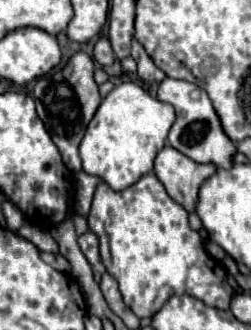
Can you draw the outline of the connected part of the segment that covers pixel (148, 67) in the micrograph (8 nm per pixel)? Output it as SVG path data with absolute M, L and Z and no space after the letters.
M136 38L132 40L132 58L138 62L138 76L144 82L160 82L166 78L166 74L154 66L154 62L150 60L150 56L146 54L146 50L142 48L140 42L136 42Z

